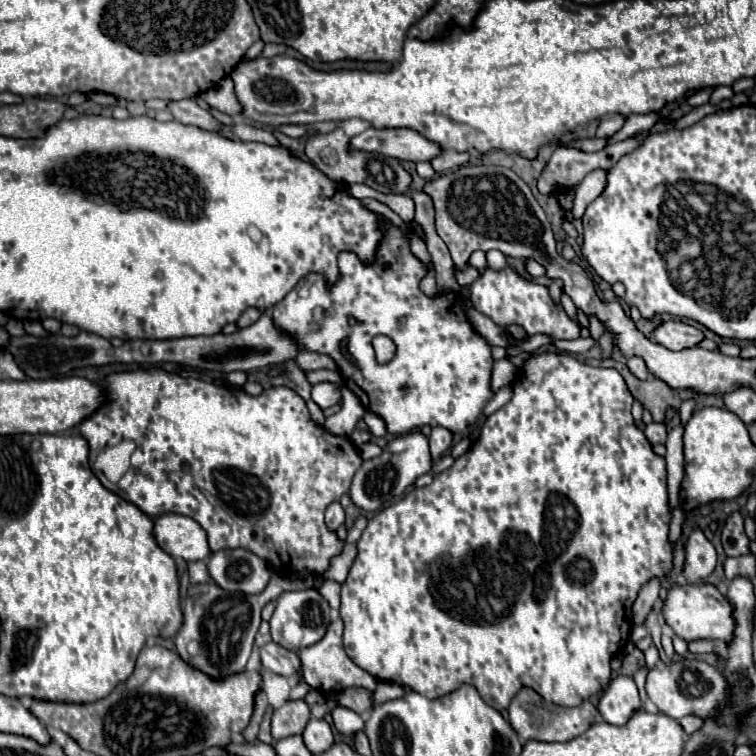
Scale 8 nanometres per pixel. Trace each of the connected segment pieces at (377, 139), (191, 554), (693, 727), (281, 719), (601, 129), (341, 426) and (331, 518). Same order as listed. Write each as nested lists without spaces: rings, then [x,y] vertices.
[[[369,127],[361,135],[351,139],[351,149],[361,149],[369,153],[381,153],[385,157],[395,157],[399,161],[431,161],[441,155],[441,147],[435,141],[427,141],[415,129],[375,129]]]
[[[163,513],[153,519],[153,537],[157,545],[171,557],[199,561],[209,557],[207,535],[197,521],[177,513]]]
[[[693,715],[683,717],[679,723],[681,723],[681,727],[683,727],[683,731],[685,731],[687,735],[691,735],[691,733],[695,733],[695,731],[699,731],[699,729],[703,727],[703,721],[701,721],[699,717],[693,717]]]
[[[303,699],[287,701],[283,707],[273,711],[273,719],[271,719],[273,739],[281,741],[289,735],[301,735],[303,725],[307,725],[309,719],[311,719],[311,711]]]
[[[620,114],[606,116],[600,120],[595,136],[599,138],[612,136],[622,128],[624,122],[625,118]]]
[[[343,389],[341,411],[325,421],[325,429],[339,437],[351,437],[363,415],[365,415],[365,407],[361,405],[361,401],[349,389]]]
[[[333,501],[327,507],[327,511],[325,511],[325,523],[327,523],[327,527],[333,529],[333,531],[337,531],[339,525],[343,525],[343,521],[345,521],[345,511],[343,511],[343,507],[341,507],[339,501]]]

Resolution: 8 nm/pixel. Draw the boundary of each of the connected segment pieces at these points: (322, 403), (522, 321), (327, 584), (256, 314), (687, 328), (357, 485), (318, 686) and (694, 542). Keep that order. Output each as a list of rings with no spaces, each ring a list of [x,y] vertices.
[[[317,383],[317,385],[313,385],[311,399],[313,399],[321,409],[327,409],[327,407],[339,403],[339,399],[341,399],[339,385],[333,385],[333,383]]]
[[[505,267],[503,271],[485,269],[485,273],[471,285],[471,301],[477,311],[491,317],[501,327],[509,323],[517,323],[527,331],[527,335],[547,333],[553,339],[577,339],[579,337],[579,327],[565,315],[563,307],[557,307],[551,301],[547,287],[521,279],[509,267]]]
[[[325,579],[317,589],[327,599],[327,603],[331,605],[331,609],[339,609],[339,589],[341,589],[339,583]]]
[[[255,307],[245,309],[245,311],[241,313],[241,317],[237,319],[237,325],[239,325],[239,327],[247,327],[247,325],[255,323],[259,317],[261,317],[261,311],[259,311],[259,309],[255,309]]]
[[[671,319],[671,321],[663,321],[659,327],[655,327],[653,339],[671,351],[681,351],[687,347],[695,347],[703,339],[703,335],[699,329],[695,329],[683,321]]]
[[[421,431],[405,433],[395,439],[391,439],[385,447],[383,453],[377,459],[363,461],[359,471],[353,477],[349,495],[355,505],[359,505],[365,511],[377,511],[385,505],[391,505],[399,501],[405,493],[407,487],[415,483],[419,475],[429,473],[431,469],[431,453],[429,453],[429,439]]]
[[[337,619],[329,625],[325,637],[317,641],[315,645],[303,649],[301,655],[301,671],[299,677],[303,683],[307,683],[311,689],[325,693],[325,695],[341,695],[349,687],[363,687],[367,691],[373,691],[377,685],[377,679],[371,677],[367,671],[359,669],[345,653],[343,649],[343,621]]]
[[[693,527],[685,545],[685,569],[683,575],[691,583],[701,583],[715,569],[717,553],[713,543],[703,535],[701,527]]]

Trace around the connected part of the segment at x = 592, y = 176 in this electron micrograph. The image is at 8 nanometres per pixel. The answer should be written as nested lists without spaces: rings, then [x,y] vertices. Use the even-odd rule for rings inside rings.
[[[595,169],[591,173],[587,173],[587,177],[579,183],[579,189],[575,193],[575,205],[571,211],[573,219],[581,219],[587,205],[591,201],[595,201],[607,187],[607,171],[605,169]]]

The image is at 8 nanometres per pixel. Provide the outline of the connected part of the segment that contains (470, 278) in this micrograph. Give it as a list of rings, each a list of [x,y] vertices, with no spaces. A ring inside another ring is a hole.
[[[467,267],[467,271],[463,271],[463,273],[455,271],[455,277],[457,277],[459,285],[471,285],[479,277],[479,271],[475,267]]]

